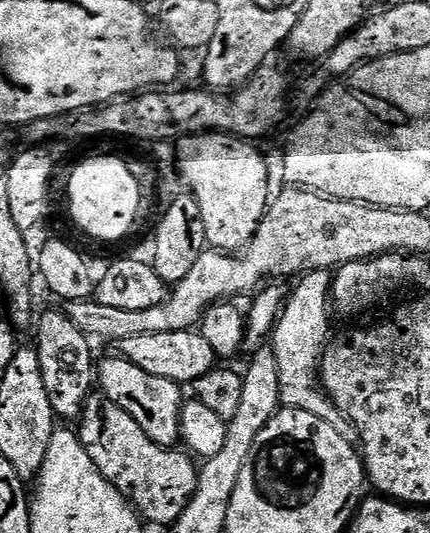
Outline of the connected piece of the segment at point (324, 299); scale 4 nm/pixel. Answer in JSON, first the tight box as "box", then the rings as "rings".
{"box":[270,270,361,448],"rings":[[[314,270],[303,274],[296,284],[298,285],[291,295],[289,292],[279,314],[278,324],[270,336],[270,348],[276,355],[279,368],[281,406],[316,415],[335,428],[346,443],[359,448],[361,446],[359,431],[332,404],[320,386],[318,366],[321,364],[322,352],[328,344],[328,311],[332,299],[333,276],[329,270]]]}

